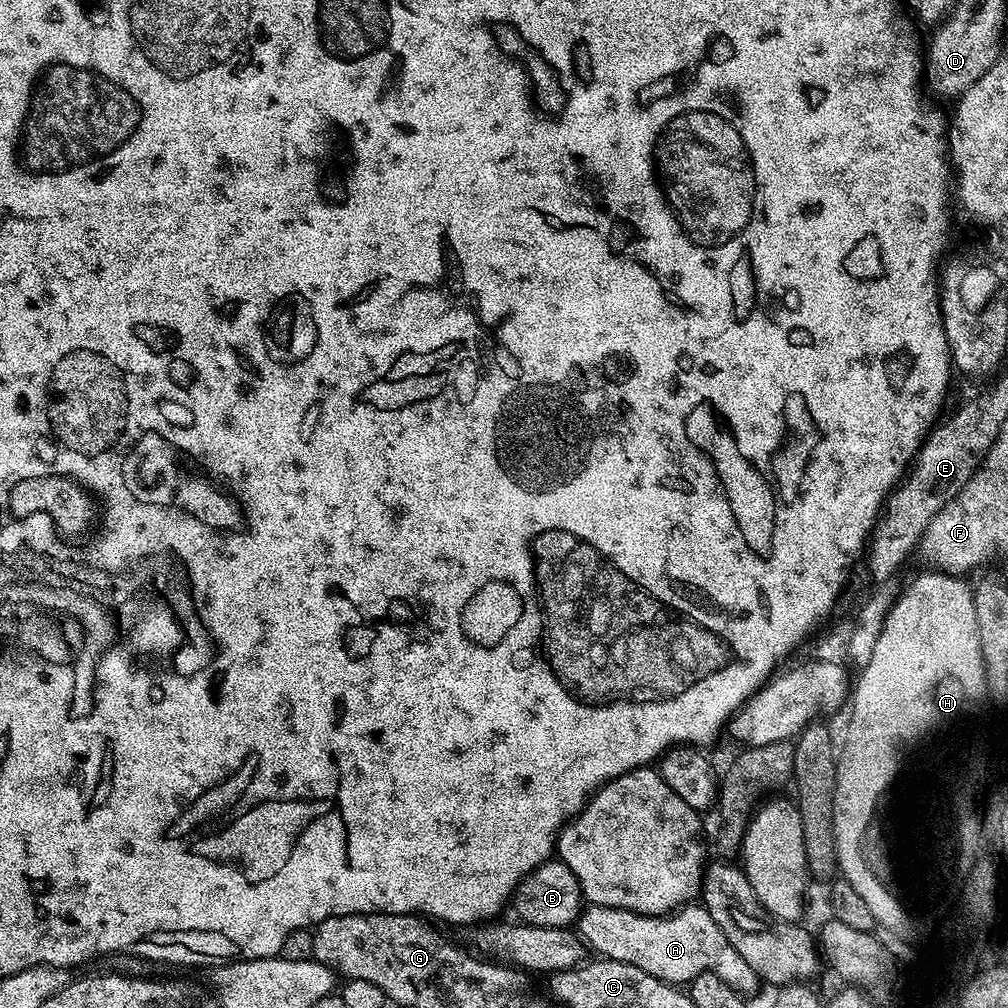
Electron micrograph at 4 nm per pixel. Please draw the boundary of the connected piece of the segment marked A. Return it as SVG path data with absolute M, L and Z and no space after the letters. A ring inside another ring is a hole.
M689 902L663 916L643 916L642 913L631 912L625 908L607 908L594 904L581 911L578 935L591 951L592 948L596 951L593 953L597 957L638 966L638 970L646 970L646 974L659 980L665 980L668 984L687 985L695 976L703 972L718 974L718 978L722 978L722 982L726 982L726 986L730 986L735 992L741 994L755 993L762 984L756 972L750 970L750 966L746 966L742 954L738 954L738 950L734 950L734 946L730 946L730 942L726 942L726 934L722 934L722 930L718 930L714 918L710 918L707 910L696 902Z

